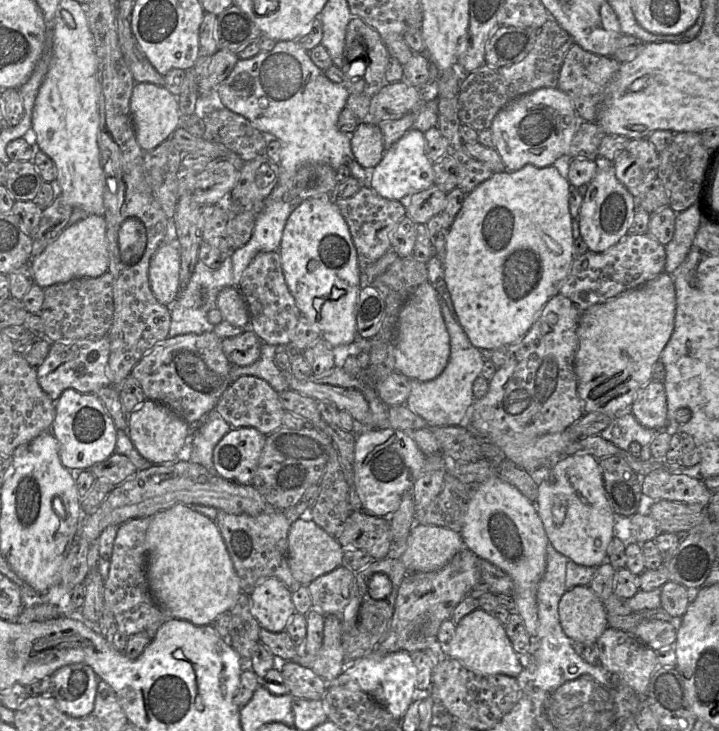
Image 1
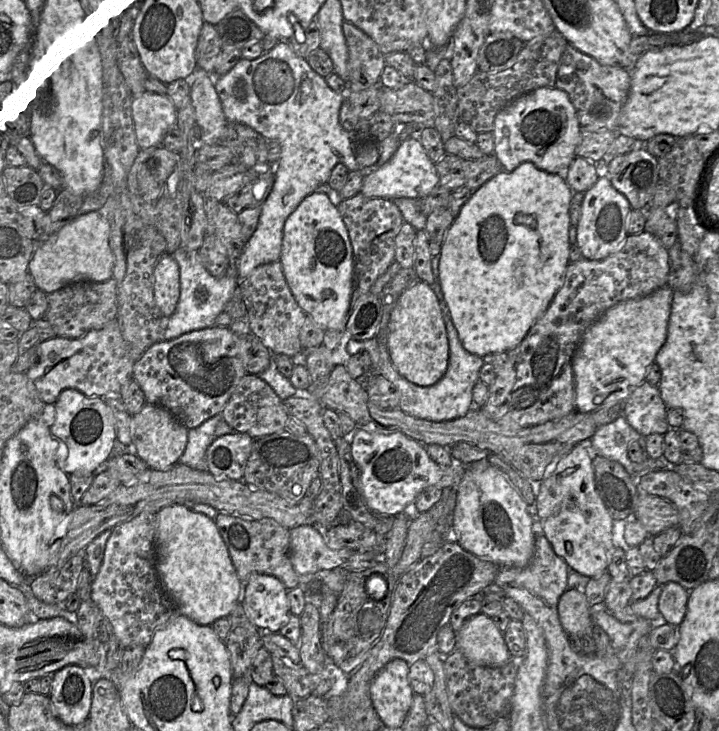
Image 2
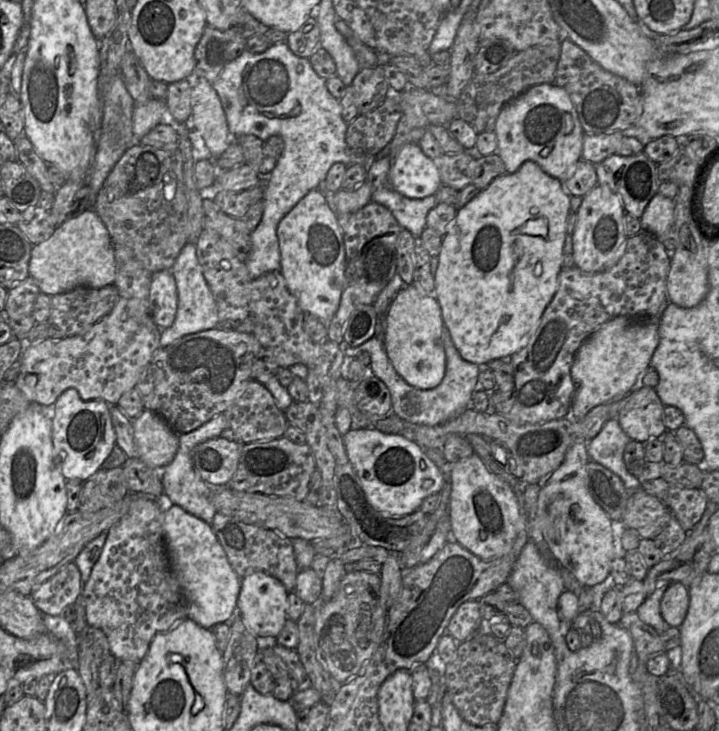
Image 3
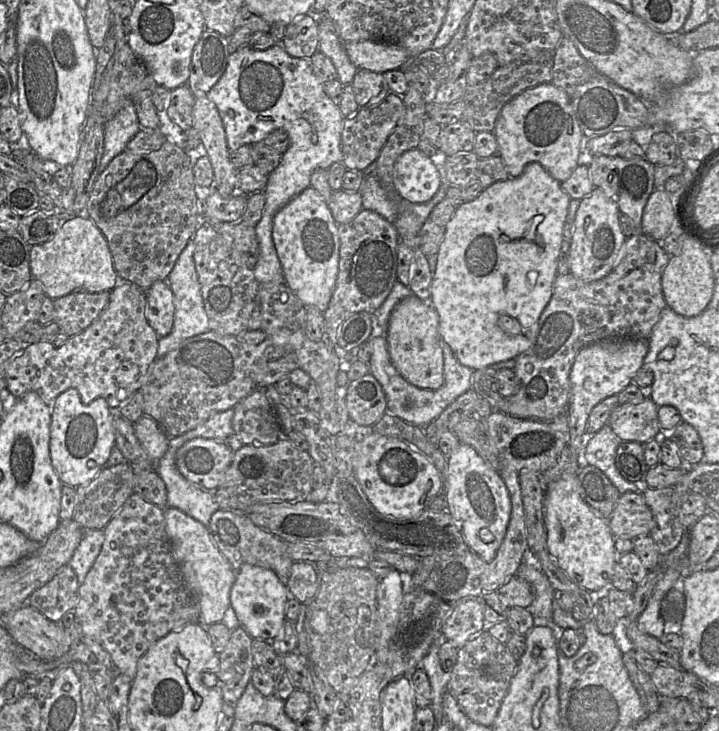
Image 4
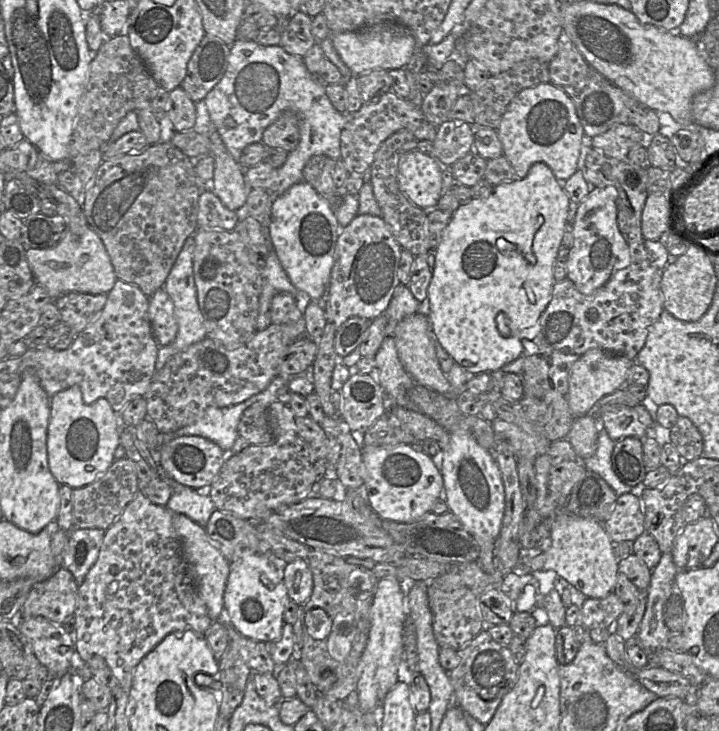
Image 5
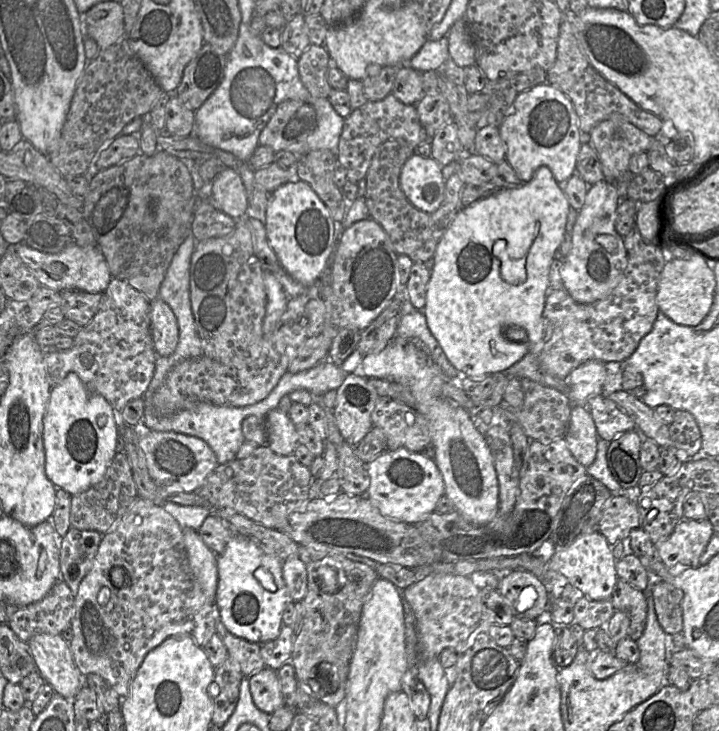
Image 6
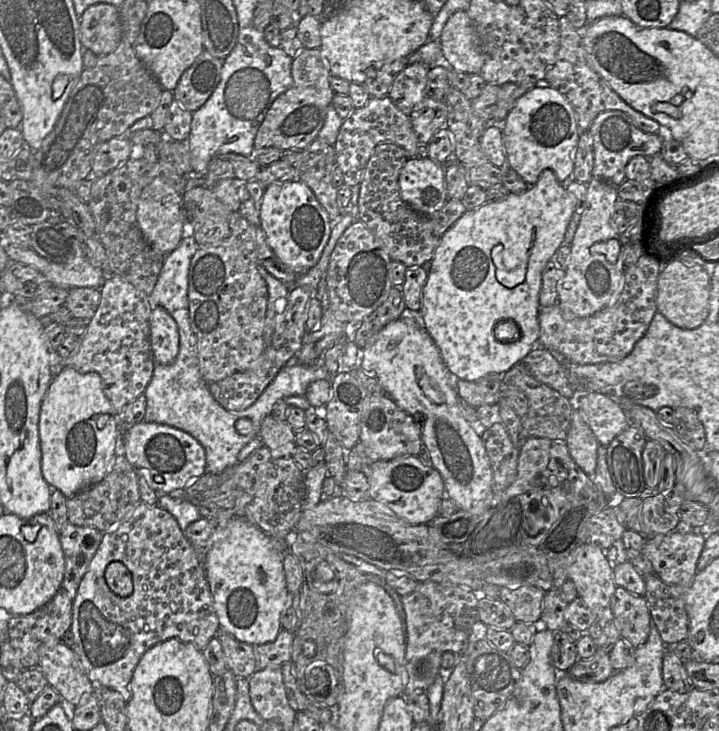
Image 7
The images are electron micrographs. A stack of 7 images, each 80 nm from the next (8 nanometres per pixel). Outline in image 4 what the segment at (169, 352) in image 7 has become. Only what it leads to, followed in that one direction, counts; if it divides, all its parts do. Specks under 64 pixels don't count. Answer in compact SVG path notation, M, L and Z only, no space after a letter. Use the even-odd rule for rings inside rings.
M166 280L156 281L147 290L146 318L159 337L168 335L174 325L173 292Z

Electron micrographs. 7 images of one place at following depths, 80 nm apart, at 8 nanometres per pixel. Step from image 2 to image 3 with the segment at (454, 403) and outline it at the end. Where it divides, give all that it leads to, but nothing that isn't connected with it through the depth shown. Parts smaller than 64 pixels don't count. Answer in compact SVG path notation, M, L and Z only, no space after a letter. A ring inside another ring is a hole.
M443 325L442 341L446 355L445 375L437 387L428 390L421 390L409 385L396 372L388 358L383 340L379 336L374 336L357 347L348 345L345 353L346 356L354 358L358 357L363 351L369 352L371 357L369 373L378 377L388 387L392 400L392 413L410 423L433 426L445 423L460 415L470 406L473 393L478 387L478 375L480 372L480 366L462 359L445 325Z

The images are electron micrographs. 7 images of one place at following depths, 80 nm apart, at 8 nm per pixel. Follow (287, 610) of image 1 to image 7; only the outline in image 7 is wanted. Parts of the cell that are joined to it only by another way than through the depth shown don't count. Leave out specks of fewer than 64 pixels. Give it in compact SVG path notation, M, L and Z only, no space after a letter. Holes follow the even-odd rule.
M235 516L233 517L226 527L216 527L215 532L212 536L212 545L211 547L204 552L204 569L209 584L210 592L213 598L213 606L216 612L216 615L219 620L219 626L225 630L227 633L232 635L237 640L251 644L253 646L261 645L265 643L272 642L276 639L278 633L282 629L281 627L281 613L286 606L288 589L285 579L285 573L283 568L283 557L286 553L281 553L274 545L272 538L259 529L256 525L252 524L243 517ZM264 571L266 574L265 579L259 577L258 572Z

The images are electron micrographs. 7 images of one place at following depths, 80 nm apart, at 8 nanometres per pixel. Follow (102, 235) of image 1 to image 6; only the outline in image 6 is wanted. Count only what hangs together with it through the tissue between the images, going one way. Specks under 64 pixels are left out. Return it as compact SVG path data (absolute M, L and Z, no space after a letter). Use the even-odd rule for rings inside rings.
M25 243L14 244L22 261L31 269L41 286L54 291L78 290L88 293L103 293L111 279L107 262L101 250L96 247L69 245L58 254L47 254L31 248Z

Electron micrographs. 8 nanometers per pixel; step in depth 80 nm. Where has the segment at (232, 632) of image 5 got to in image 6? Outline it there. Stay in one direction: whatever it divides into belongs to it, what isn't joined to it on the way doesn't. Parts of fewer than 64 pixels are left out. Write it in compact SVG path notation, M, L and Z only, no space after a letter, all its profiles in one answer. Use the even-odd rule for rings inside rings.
M219 619L216 622L215 633L222 639L229 657L239 664L244 676L250 676L266 667L261 656L261 644L249 642L233 635Z

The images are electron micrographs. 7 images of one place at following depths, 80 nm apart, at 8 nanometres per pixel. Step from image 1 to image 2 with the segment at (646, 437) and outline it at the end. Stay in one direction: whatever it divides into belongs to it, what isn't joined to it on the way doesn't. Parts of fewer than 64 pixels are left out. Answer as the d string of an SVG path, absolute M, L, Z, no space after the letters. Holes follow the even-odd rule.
M622 414L613 422L597 428L589 440L589 449L594 456L602 456L620 463L637 481L628 457L628 448L632 442L638 442L643 451L645 450L646 438L631 427Z

